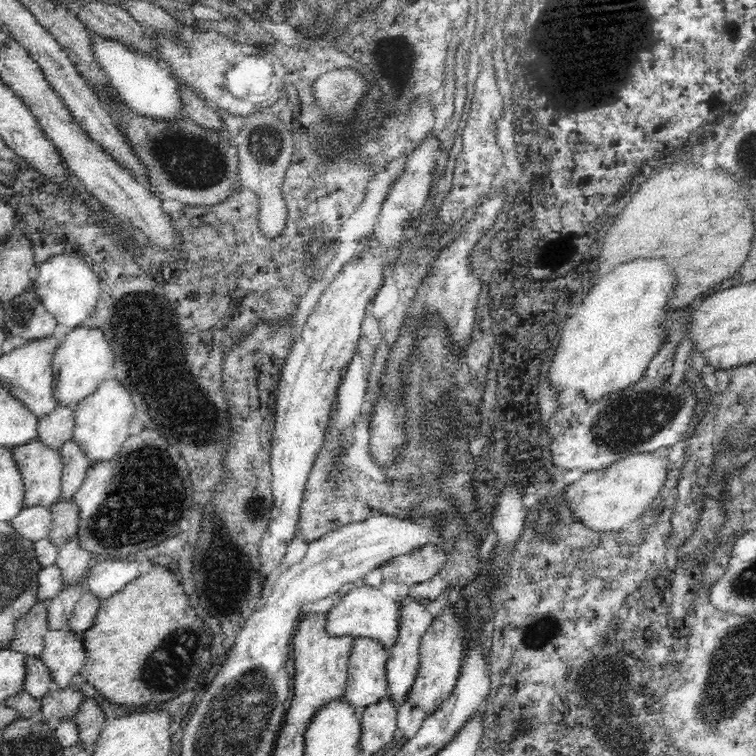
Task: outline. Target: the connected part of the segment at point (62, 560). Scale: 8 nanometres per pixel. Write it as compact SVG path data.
M77 537L70 538L59 547L55 564L61 568L63 588L70 588L84 579L88 562L90 552L80 546Z

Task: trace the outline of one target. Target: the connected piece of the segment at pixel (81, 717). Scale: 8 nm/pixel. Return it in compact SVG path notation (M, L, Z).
M88 697L73 715L73 721L79 730L79 741L84 748L92 746L98 740L106 716L96 699Z

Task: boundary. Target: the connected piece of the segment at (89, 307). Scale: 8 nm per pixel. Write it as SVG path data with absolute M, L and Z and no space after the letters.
M68 254L56 255L48 258L35 267L35 280L32 282L39 301L44 308L68 329L75 329L95 309L100 289L95 272L78 256Z

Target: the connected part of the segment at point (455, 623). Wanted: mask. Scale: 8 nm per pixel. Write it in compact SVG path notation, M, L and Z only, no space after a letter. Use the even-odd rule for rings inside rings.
M448 606L440 618L432 620L432 624L421 638L420 664L405 702L411 704L416 710L424 710L426 716L436 712L440 708L440 704L450 696L461 675L461 664L466 660L464 650L466 650L466 642L464 642L464 634L460 628L460 618L458 618L458 614L454 614L454 608Z

